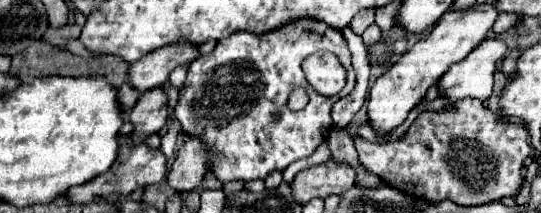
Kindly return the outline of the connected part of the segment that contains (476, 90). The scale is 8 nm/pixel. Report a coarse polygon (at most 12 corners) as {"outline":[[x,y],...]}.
{"outline":[[480,42],[438,80],[444,110],[464,98],[486,102],[506,44]]}

